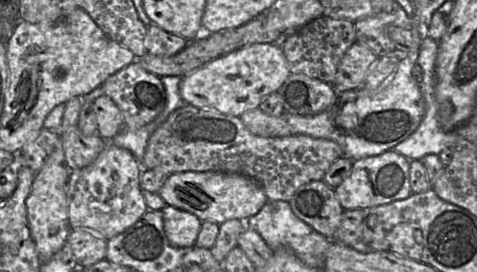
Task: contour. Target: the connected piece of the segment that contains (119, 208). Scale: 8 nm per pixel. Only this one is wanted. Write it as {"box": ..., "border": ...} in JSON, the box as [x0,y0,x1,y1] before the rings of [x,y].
{"box":[67,141,148,240],"border":[[[106,141],[105,148],[90,165],[71,171],[67,186],[71,230],[87,229],[105,240],[110,240],[134,225],[148,210],[140,184],[142,170],[140,163],[129,150]]]}

